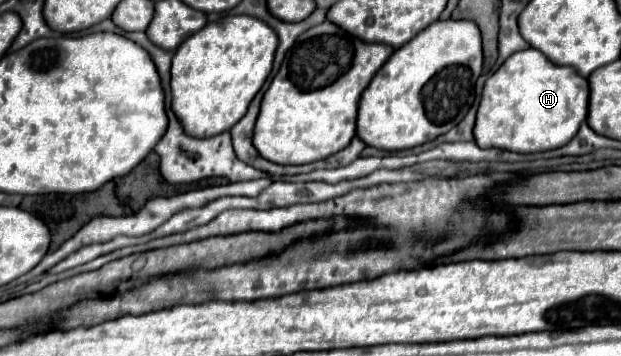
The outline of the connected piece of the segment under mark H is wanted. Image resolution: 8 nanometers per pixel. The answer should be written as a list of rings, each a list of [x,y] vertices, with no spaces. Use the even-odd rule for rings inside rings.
[[[527,48],[509,56],[483,86],[475,120],[475,142],[481,148],[543,152],[565,146],[587,118],[589,84],[569,66],[555,66],[539,50]]]

